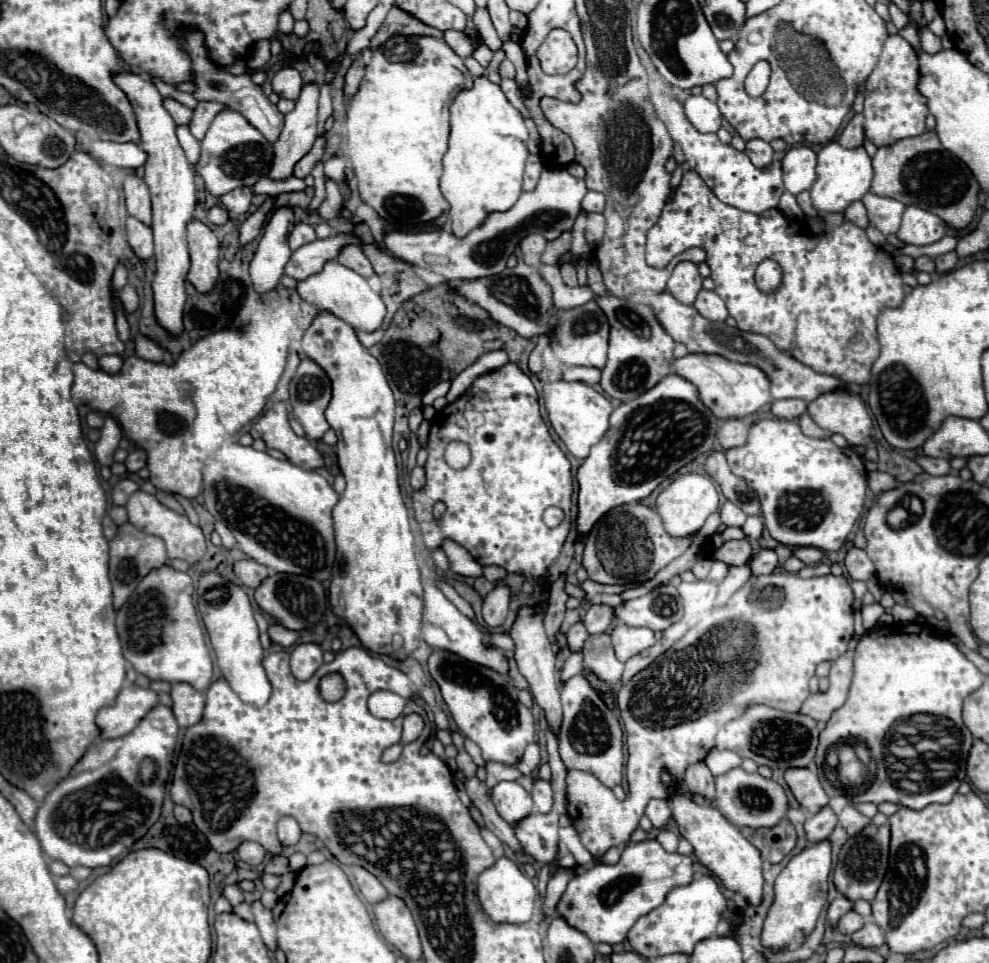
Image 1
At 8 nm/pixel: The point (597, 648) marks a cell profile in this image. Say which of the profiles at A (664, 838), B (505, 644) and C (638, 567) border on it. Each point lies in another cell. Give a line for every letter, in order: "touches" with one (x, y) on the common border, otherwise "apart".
A: apart
B: apart
C: apart

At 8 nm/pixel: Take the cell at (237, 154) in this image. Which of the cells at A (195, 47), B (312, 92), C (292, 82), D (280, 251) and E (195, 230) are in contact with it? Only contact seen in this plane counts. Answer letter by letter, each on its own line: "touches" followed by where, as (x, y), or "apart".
A: touches (251, 124)
B: touches (272, 160)
C: apart
D: apart
E: apart

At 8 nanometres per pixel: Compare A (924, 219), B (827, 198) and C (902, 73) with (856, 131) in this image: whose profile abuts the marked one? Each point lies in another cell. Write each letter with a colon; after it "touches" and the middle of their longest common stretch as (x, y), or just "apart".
A: apart
B: touches (846, 146)
C: touches (863, 124)

